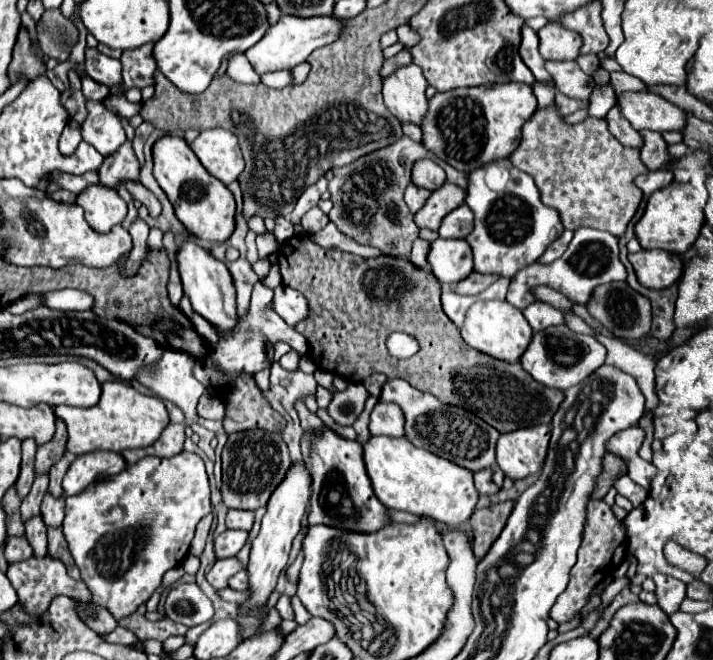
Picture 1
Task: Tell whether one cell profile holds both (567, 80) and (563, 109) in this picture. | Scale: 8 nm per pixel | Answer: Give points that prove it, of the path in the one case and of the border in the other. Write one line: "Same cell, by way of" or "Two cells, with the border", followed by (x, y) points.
Two cells, with the border (557, 88), (565, 96), (575, 97), (575, 100), (589, 100)

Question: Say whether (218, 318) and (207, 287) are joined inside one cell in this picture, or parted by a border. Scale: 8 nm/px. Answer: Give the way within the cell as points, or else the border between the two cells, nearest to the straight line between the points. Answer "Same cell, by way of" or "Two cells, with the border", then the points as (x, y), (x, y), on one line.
Same cell, by way of (213, 303)

